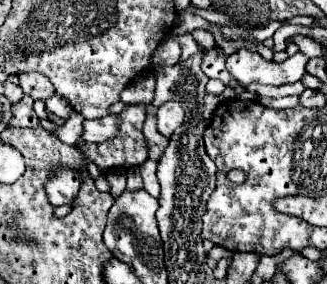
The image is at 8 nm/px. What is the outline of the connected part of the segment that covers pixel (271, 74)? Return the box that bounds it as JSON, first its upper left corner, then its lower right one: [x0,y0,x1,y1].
[226,49,308,87]

